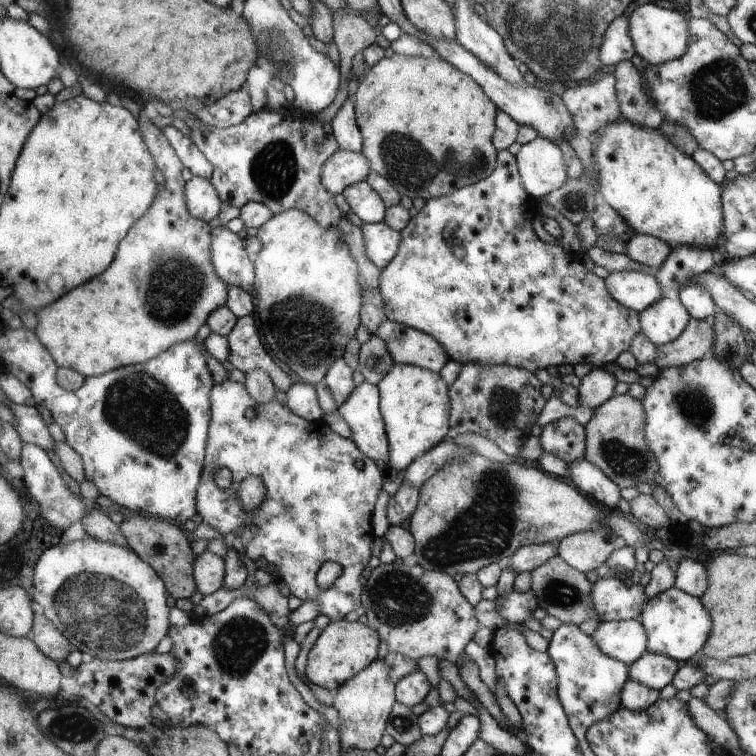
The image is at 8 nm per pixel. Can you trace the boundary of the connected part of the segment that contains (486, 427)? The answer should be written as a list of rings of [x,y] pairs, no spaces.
[[[463,364],[456,382],[449,387],[450,431],[452,434],[480,434],[492,440],[508,456],[517,457],[537,431],[536,420],[546,402],[542,387],[535,374],[516,366]]]

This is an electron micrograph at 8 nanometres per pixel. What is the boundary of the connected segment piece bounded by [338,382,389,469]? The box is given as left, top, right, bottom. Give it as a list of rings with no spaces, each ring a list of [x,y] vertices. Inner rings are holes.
[[[364,382],[358,384],[338,412],[352,431],[351,440],[365,456],[388,467],[389,440],[385,422],[378,410],[378,388]]]

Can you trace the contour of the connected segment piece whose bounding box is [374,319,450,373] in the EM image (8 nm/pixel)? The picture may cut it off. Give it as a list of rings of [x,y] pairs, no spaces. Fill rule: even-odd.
[[[384,320],[374,336],[386,344],[393,364],[410,364],[440,373],[450,361],[445,348],[436,338],[397,321]]]

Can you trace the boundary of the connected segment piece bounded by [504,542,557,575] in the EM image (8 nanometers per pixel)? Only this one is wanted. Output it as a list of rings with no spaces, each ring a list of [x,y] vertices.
[[[548,542],[546,544],[527,545],[518,548],[518,551],[514,552],[514,555],[504,562],[504,566],[518,575],[521,572],[538,568],[552,556],[557,556],[556,544]]]

